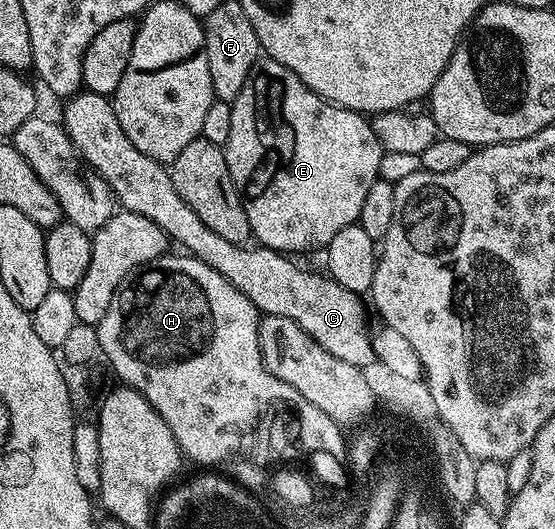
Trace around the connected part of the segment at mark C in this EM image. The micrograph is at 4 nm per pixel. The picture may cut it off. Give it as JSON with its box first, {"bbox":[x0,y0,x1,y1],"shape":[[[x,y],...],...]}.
{"bbox":[62,89,377,369],"shape":[[[86,89],[77,92],[65,103],[67,105],[64,109],[64,119],[62,118],[65,131],[81,155],[81,160],[107,181],[108,188],[112,190],[117,204],[123,210],[138,213],[154,221],[154,225],[158,225],[158,229],[162,229],[173,244],[181,243],[184,246],[181,248],[187,254],[201,259],[203,263],[210,265],[210,269],[222,273],[222,277],[230,280],[234,289],[241,291],[263,314],[290,317],[290,321],[298,321],[298,325],[302,325],[302,329],[306,329],[306,333],[310,333],[310,337],[314,337],[314,341],[318,341],[322,349],[326,349],[326,353],[361,369],[368,369],[371,363],[377,362],[372,348],[370,326],[368,327],[367,321],[364,320],[364,307],[360,304],[361,296],[357,292],[342,289],[342,285],[335,283],[327,274],[314,275],[310,271],[295,267],[288,260],[291,258],[287,254],[259,245],[237,245],[226,241],[226,237],[218,237],[218,233],[214,233],[214,229],[209,229],[207,225],[202,225],[202,221],[198,221],[198,213],[194,213],[194,209],[190,209],[190,205],[182,201],[182,197],[174,189],[169,168],[146,157],[146,153],[139,151],[130,142],[130,137],[122,133],[122,125],[118,125],[118,117],[114,117],[114,109],[107,96],[94,94]]]}

